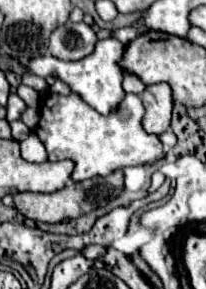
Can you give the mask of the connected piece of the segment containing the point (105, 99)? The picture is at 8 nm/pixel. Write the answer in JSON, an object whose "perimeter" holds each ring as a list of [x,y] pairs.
{"perimeter":[[[105,39],[105,41],[97,41],[95,51],[91,55],[87,55],[87,59],[61,61],[53,55],[41,55],[41,57],[29,61],[29,71],[39,77],[53,75],[55,79],[61,79],[63,83],[67,83],[71,87],[73,93],[77,93],[95,111],[99,111],[101,115],[109,115],[111,111],[115,111],[115,107],[119,107],[119,103],[125,97],[125,91],[121,87],[125,71],[119,67],[119,61],[123,59],[123,51],[125,51],[123,43],[119,43],[117,39]]]}

